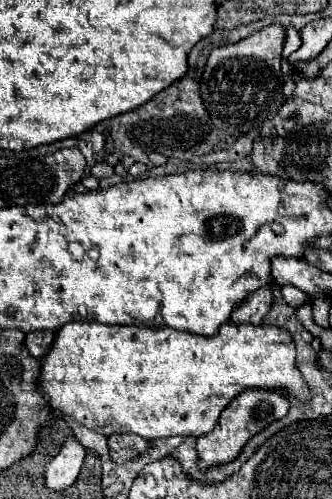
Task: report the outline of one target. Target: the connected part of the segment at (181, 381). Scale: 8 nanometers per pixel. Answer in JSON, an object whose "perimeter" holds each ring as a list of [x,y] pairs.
{"perimeter":[[[65,323],[53,339],[51,349],[41,359],[39,391],[47,399],[51,411],[59,411],[87,429],[103,435],[135,433],[143,439],[169,435],[209,433],[219,413],[235,395],[249,387],[285,389],[297,399],[307,401],[307,385],[295,367],[295,345],[291,335],[281,327],[267,325],[235,325],[223,323],[213,337],[203,339],[187,331],[171,331],[171,327],[107,327],[101,323]]]}

